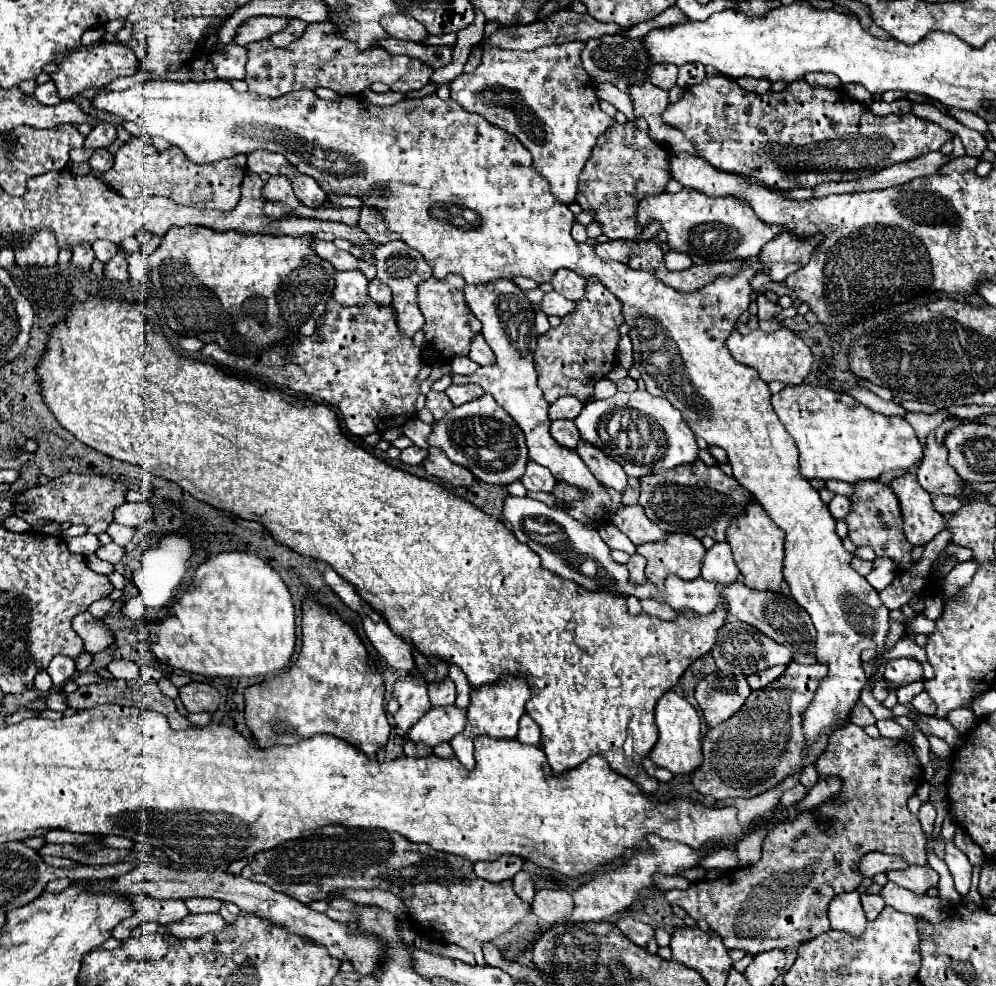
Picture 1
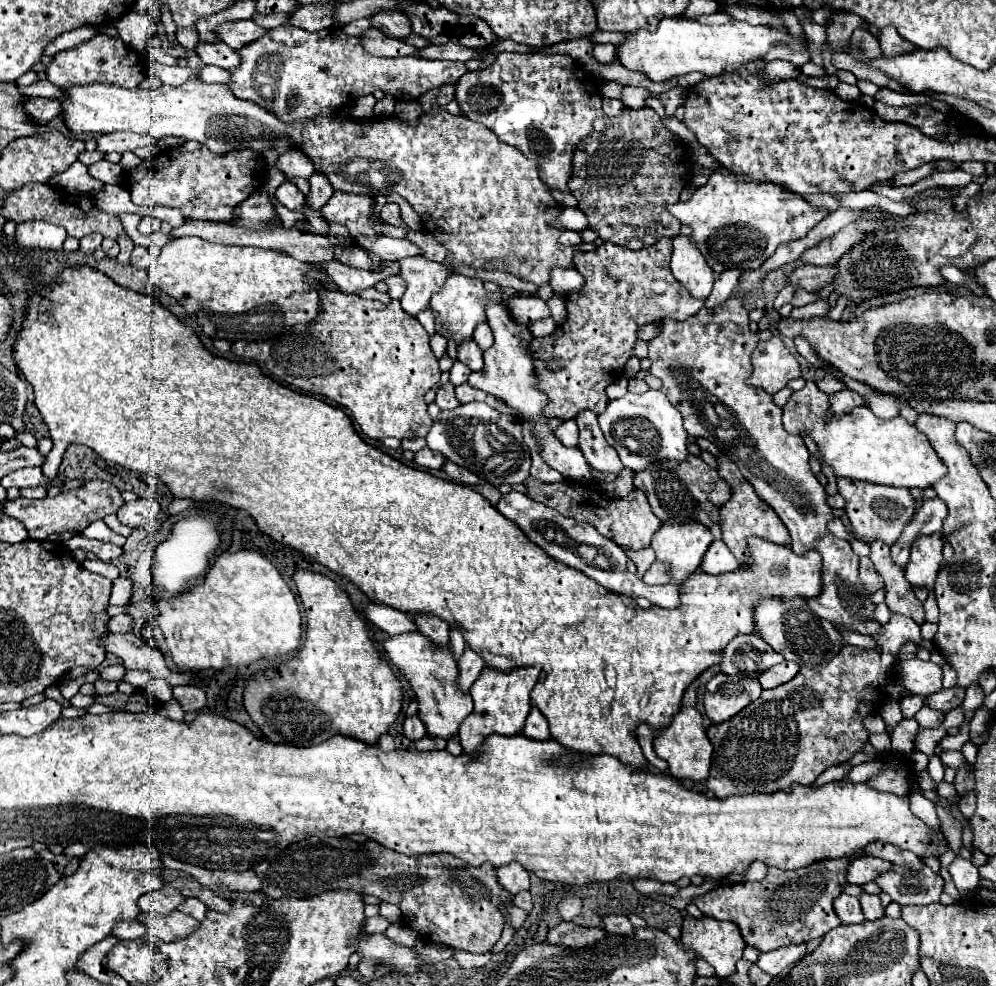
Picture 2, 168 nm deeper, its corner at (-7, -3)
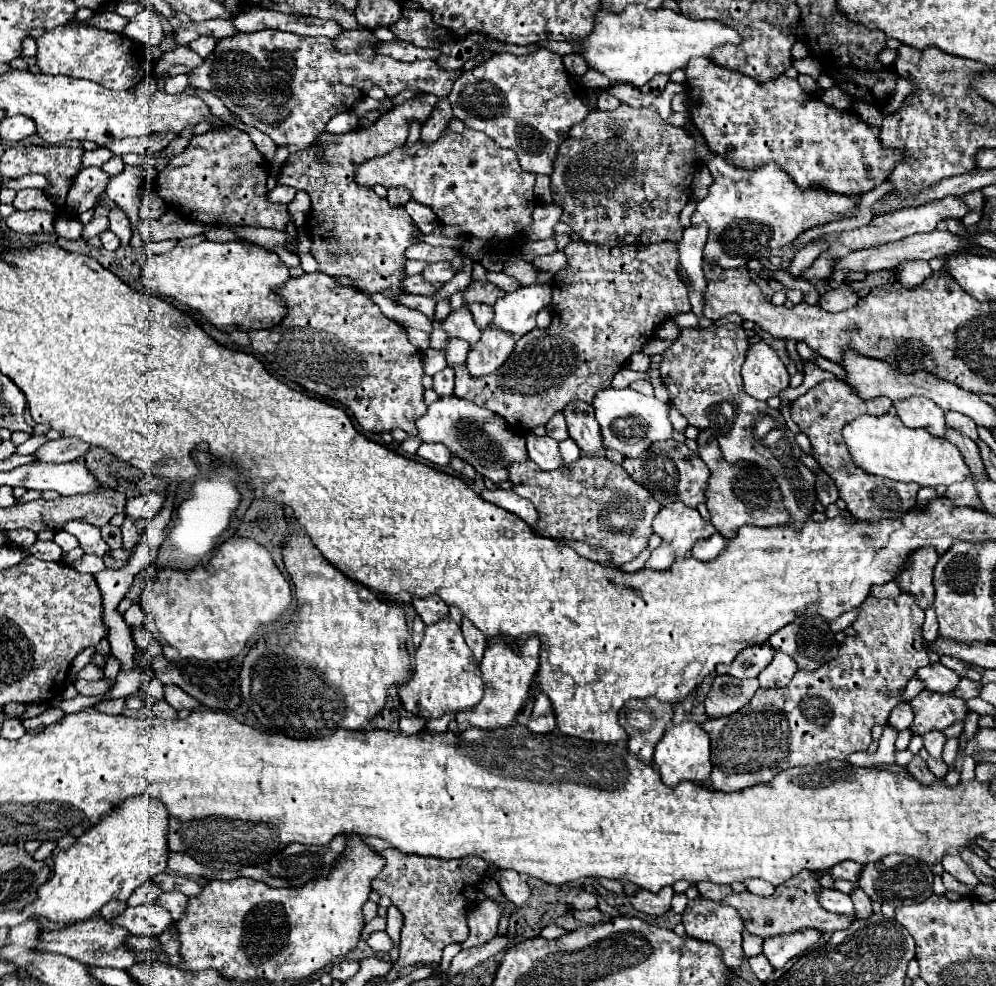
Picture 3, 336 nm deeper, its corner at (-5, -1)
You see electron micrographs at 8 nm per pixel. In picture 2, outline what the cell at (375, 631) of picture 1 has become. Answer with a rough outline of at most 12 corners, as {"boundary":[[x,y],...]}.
{"boundary":[[420,632],[384,648],[412,684],[430,738],[452,738],[472,714],[452,648]]}

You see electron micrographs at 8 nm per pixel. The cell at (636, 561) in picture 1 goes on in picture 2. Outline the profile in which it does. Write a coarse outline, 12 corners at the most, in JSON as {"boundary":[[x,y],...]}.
{"boundary":[[656,562],[644,572],[646,584],[668,584],[668,564]]}

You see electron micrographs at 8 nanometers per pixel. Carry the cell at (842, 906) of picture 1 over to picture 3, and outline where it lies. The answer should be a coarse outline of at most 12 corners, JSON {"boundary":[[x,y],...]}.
{"boundary":[[822,890],[820,904],[836,914],[856,916],[854,902],[838,890]]}

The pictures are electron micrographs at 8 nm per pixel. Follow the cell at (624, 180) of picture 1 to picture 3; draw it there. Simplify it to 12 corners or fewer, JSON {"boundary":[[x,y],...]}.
{"boundary":[[654,108],[592,110],[554,202],[582,240],[678,242],[698,160]]}

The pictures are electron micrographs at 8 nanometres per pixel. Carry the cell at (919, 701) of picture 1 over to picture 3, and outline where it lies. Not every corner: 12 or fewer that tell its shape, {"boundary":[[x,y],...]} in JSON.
{"boundary":[[968,678],[952,690],[952,696],[964,700],[980,694],[980,684]]}

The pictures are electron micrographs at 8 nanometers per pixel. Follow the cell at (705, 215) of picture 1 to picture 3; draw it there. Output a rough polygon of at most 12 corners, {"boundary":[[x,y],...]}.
{"boundary":[[722,156],[692,224],[704,258],[740,268],[840,220],[854,200],[798,190],[780,166]]}

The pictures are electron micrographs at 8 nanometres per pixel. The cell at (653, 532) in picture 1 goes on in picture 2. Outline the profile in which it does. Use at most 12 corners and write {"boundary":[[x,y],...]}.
{"boundary":[[524,480],[524,494],[594,526],[624,550],[662,522],[644,492],[610,498],[586,484]]}

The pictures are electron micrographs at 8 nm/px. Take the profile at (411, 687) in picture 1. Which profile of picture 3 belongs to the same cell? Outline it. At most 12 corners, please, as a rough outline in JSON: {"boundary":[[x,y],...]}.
{"boundary":[[402,718],[400,732],[412,736],[426,728],[426,720]]}

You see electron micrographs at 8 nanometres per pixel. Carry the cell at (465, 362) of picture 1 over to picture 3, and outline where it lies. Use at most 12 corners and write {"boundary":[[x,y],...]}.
{"boundary":[[466,306],[448,314],[440,328],[450,338],[462,338],[470,346],[480,340]]}

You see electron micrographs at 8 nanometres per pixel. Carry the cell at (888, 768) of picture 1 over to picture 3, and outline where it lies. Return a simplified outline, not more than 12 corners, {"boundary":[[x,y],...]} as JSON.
{"boundary":[[802,870],[772,896],[732,892],[750,934],[836,932],[852,916],[818,904],[828,870]]}

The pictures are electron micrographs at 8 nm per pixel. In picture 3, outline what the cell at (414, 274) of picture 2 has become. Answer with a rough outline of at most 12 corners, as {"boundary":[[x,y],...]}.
{"boundary":[[450,262],[428,264],[422,272],[424,280],[444,284],[452,280]]}

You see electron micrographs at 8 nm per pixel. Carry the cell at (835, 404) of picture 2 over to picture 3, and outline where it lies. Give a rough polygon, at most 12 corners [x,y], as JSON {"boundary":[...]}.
{"boundary":[[842,380],[820,382],[792,420],[856,520],[894,520],[920,486],[858,470],[842,426],[886,414],[862,400]]}

